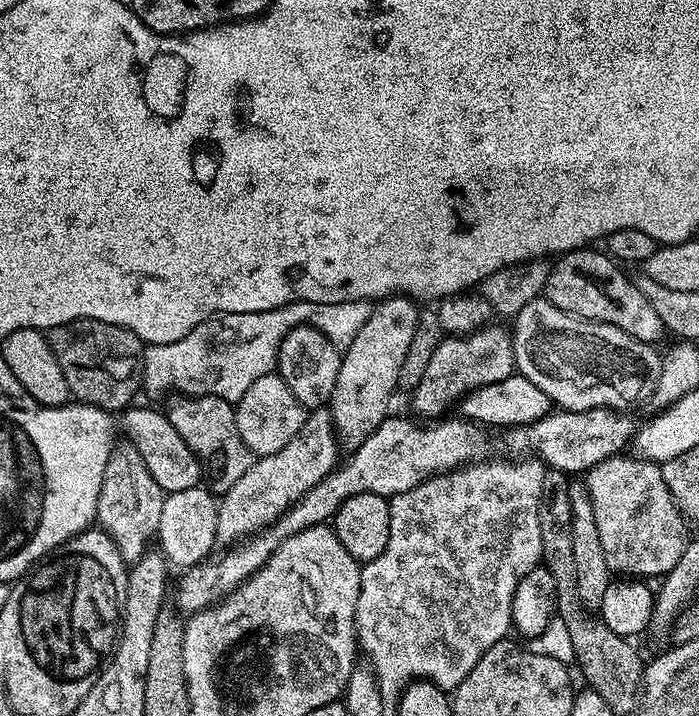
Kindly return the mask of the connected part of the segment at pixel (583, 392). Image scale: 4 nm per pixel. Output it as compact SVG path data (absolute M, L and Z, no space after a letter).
M541 298L539 300L535 300L534 302L530 302L526 306L522 306L522 310L518 310L518 314L514 317L514 323L516 325L511 325L510 331L512 334L512 345L514 346L514 354L516 355L516 367L515 371L519 373L519 375L525 376L526 378L530 378L530 382L534 382L534 386L538 386L538 390L542 390L550 399L552 399L553 405L559 406L561 409L570 411L570 412L585 412L586 410L590 410L591 408L614 408L617 410L628 410L631 409L631 404L636 404L640 399L651 397L652 391L656 388L656 383L658 382L658 378L660 377L660 365L662 363L661 353L656 353L657 350L653 345L647 344L646 342L642 342L638 338L634 338L630 334L626 334L622 330L618 330L614 326L610 326L609 324L597 324L595 320L581 320L578 316L572 316L568 312L563 312L562 310L558 310L558 306L554 306L548 301L546 298Z

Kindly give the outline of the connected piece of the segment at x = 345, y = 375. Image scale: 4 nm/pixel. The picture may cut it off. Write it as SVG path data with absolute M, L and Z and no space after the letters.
M387 297L373 307L370 322L362 326L358 338L343 349L330 411L332 426L336 429L336 443L343 451L345 448L345 453L355 452L388 419L392 395L398 392L398 370L402 370L402 358L406 358L406 350L410 350L420 311L417 301L409 297Z

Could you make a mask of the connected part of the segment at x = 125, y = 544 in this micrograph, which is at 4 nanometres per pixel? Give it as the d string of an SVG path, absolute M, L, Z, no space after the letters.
M127 442L117 443L106 462L106 472L102 474L96 520L125 562L142 558L149 551L151 544L148 543L157 539L165 495L158 482L154 482L154 474L146 470L146 462L142 462L142 454L138 454L135 446Z

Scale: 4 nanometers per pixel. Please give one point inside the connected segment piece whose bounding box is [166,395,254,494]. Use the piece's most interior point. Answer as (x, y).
(208, 425)

